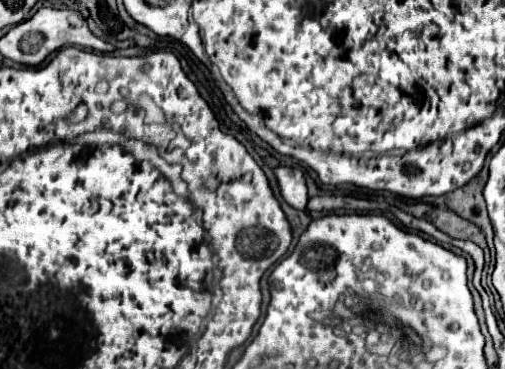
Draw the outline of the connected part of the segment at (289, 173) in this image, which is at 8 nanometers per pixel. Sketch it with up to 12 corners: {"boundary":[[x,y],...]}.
{"boundary":[[279,167],[283,199],[295,209],[309,201],[305,173]]}

